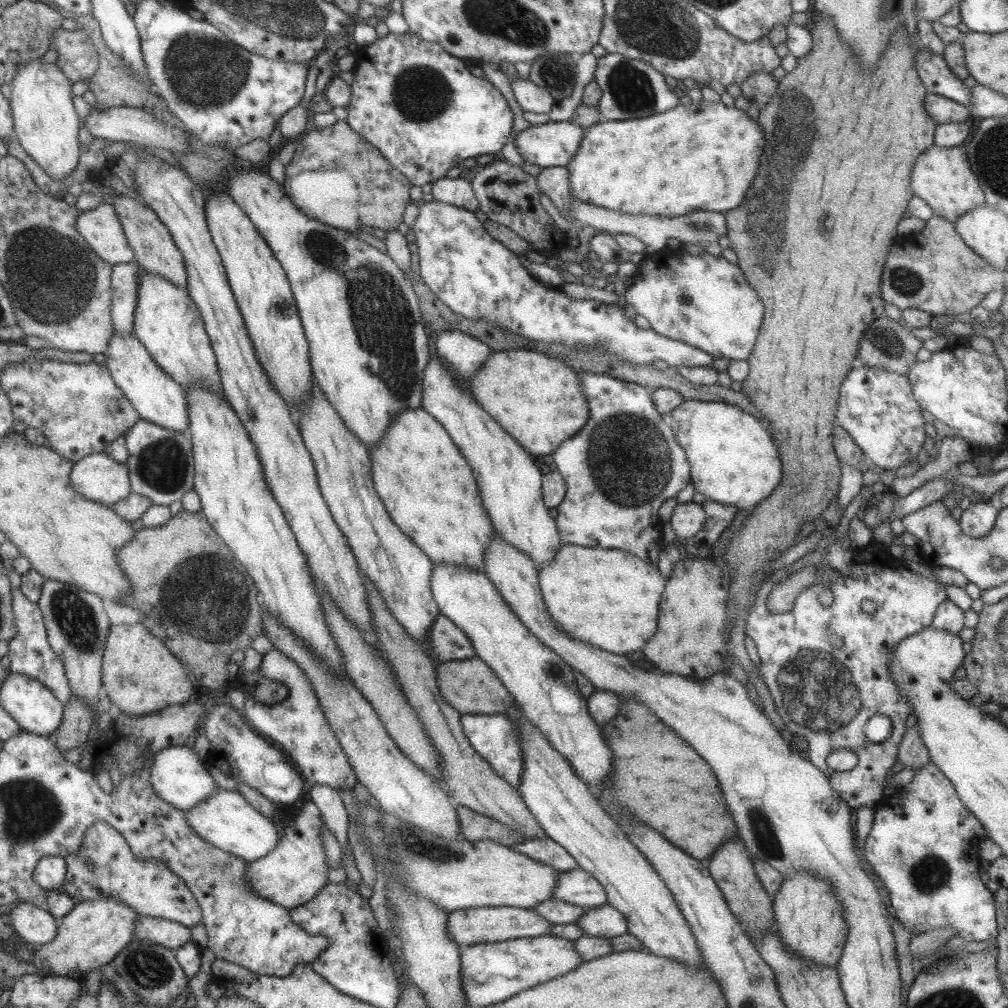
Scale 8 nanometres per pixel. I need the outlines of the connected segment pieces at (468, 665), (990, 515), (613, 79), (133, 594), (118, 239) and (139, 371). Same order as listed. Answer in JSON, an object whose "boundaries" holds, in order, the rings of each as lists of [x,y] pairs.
{"boundaries":[[[[480,658],[440,662],[434,665],[435,680],[446,703],[460,714],[492,715],[503,713],[514,702],[514,698],[496,677],[496,674]]],[[[976,501],[970,503],[967,509],[962,510],[958,520],[959,528],[963,534],[980,537],[992,529],[996,517],[997,506],[995,503]]],[[[606,52],[596,58],[592,80],[601,91],[601,98],[596,106],[605,121],[645,118],[678,105],[679,97],[667,88],[664,77],[657,70],[643,61],[627,58],[622,54]]],[[[179,511],[173,515],[165,524],[155,527],[143,527],[143,529],[135,531],[131,540],[126,542],[117,552],[117,565],[123,571],[125,578],[129,581],[130,591],[120,598],[120,603],[123,606],[132,608],[138,614],[138,622],[145,625],[148,631],[158,638],[172,653],[179,662],[186,668],[189,675],[195,676],[196,681],[205,688],[211,690],[224,690],[227,676],[227,663],[231,663],[231,653],[235,650],[243,651],[248,648],[256,636],[262,634],[262,620],[261,615],[263,612],[262,606],[258,603],[257,595],[258,590],[254,585],[253,579],[250,574],[245,570],[245,567],[237,560],[235,560],[231,549],[217,536],[217,533],[210,527],[201,511],[187,512]]],[[[108,201],[91,210],[81,211],[75,219],[75,228],[89,248],[110,265],[134,260],[133,251]]],[[[114,330],[104,356],[104,365],[110,372],[110,377],[134,406],[142,421],[155,424],[165,430],[187,432],[189,421],[187,421],[186,389],[178,385],[169,374],[153,362],[147,350],[134,335],[119,336],[119,333]]]]}

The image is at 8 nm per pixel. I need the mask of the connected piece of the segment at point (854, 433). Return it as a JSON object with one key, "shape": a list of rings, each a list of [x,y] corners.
{"shape":[[[856,364],[843,379],[833,424],[847,432],[875,466],[897,470],[910,458],[916,458],[926,438],[921,407],[912,395],[904,374]]]}

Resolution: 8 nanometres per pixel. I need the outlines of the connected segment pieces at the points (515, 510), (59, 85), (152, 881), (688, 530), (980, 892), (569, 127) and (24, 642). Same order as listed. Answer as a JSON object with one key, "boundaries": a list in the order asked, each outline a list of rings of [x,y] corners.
{"boundaries":[[[[434,354],[429,356],[422,373],[420,407],[443,426],[453,444],[470,465],[474,479],[477,481],[483,508],[487,511],[495,532],[502,536],[503,541],[525,554],[531,562],[537,565],[537,568],[545,563],[553,562],[555,552],[562,542],[557,534],[553,511],[548,509],[542,501],[543,474],[541,474],[539,460],[525,452],[523,447],[517,444],[509,434],[505,434],[505,430],[501,426],[497,426],[497,422],[485,410],[482,410],[481,405],[472,397],[470,391],[461,388],[461,384],[457,383],[455,376],[437,356]]],[[[37,58],[20,66],[9,86],[11,87],[9,104],[14,126],[13,132],[21,148],[49,178],[63,180],[77,166],[80,153],[80,142],[77,140],[79,121],[77,121],[77,114],[71,103],[71,81],[62,73],[62,70],[57,68],[55,63],[47,65]]],[[[105,822],[89,826],[79,848],[64,856],[64,861],[66,873],[60,892],[66,893],[73,903],[111,897],[139,915],[178,922],[187,928],[201,920],[201,909],[181,878],[157,859],[137,858],[121,834]]],[[[688,501],[677,503],[670,515],[668,523],[677,536],[677,540],[693,536],[701,528],[705,520],[704,510],[700,504]]],[[[933,763],[915,770],[911,782],[900,788],[899,793],[899,797],[887,798],[872,807],[873,826],[863,844],[865,858],[889,895],[891,914],[903,928],[913,933],[950,926],[964,941],[993,940],[998,931],[993,894],[979,879],[981,859],[978,846],[984,838],[982,825],[965,808],[951,782]]],[[[567,121],[530,125],[513,138],[519,156],[541,168],[565,166],[575,154],[584,129]]],[[[11,587],[10,595],[16,633],[8,640],[8,652],[5,658],[7,668],[11,672],[26,674],[27,677],[38,680],[59,702],[65,704],[72,692],[61,659],[51,650],[46,639],[46,630],[38,606],[27,600],[18,588]]]]}

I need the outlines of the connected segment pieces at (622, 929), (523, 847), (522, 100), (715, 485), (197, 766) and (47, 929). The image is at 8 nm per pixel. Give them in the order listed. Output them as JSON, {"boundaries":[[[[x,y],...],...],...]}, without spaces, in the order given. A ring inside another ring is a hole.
{"boundaries":[[[[609,904],[586,909],[575,923],[587,936],[611,938],[626,932],[625,917]]],[[[549,837],[525,840],[510,846],[515,850],[547,866],[552,866],[558,872],[565,872],[577,868],[577,863],[567,851],[553,842]]],[[[513,72],[511,74],[511,92],[522,111],[547,114],[551,106],[557,102],[544,88],[533,84],[528,79],[518,78]]],[[[683,399],[666,421],[684,450],[693,488],[705,499],[737,509],[753,508],[777,486],[781,464],[771,436],[759,420],[741,408],[724,402]]],[[[183,745],[162,748],[153,756],[153,764],[149,770],[149,785],[153,787],[153,793],[159,799],[175,808],[186,811],[197,802],[203,802],[203,798],[209,798],[209,794],[213,794],[217,788],[207,766],[206,761],[199,759],[193,749]]],[[[33,904],[15,905],[9,910],[8,921],[20,940],[34,947],[49,942],[59,923],[46,908]]]]}

